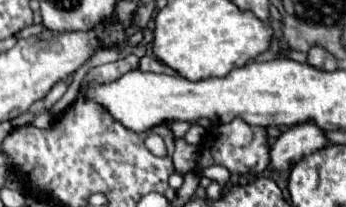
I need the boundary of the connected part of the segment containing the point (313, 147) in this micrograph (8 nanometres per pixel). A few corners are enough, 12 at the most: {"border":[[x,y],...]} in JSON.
{"border":[[298,123],[270,149],[270,169],[288,169],[328,147],[316,123]]}

